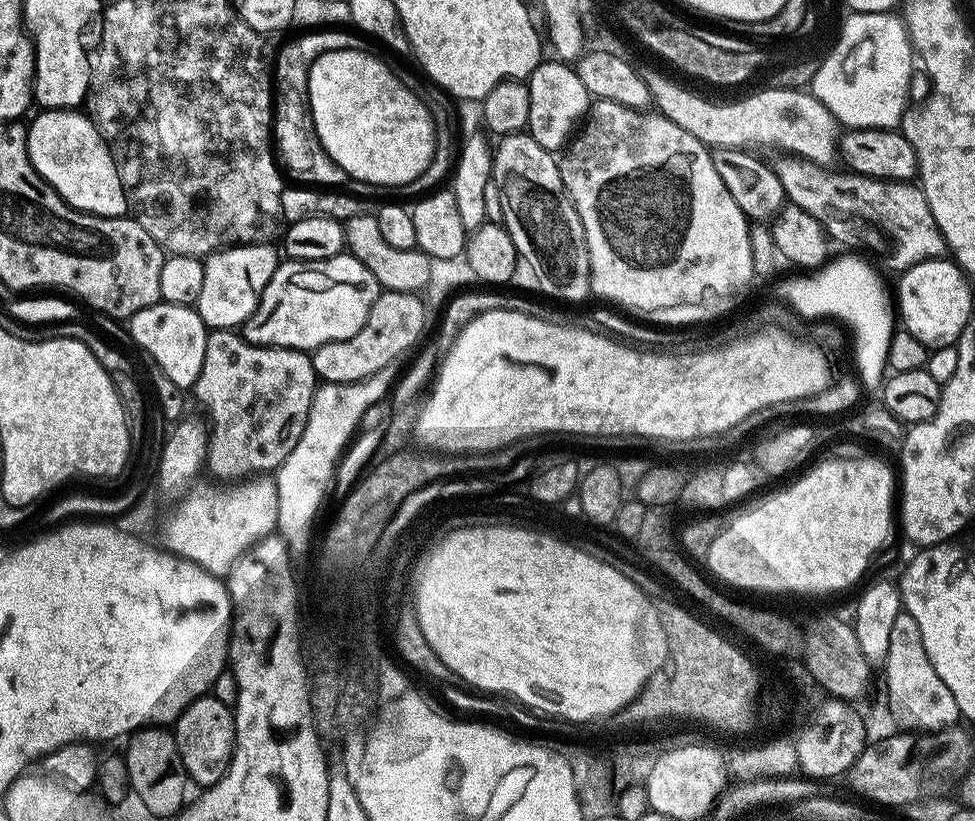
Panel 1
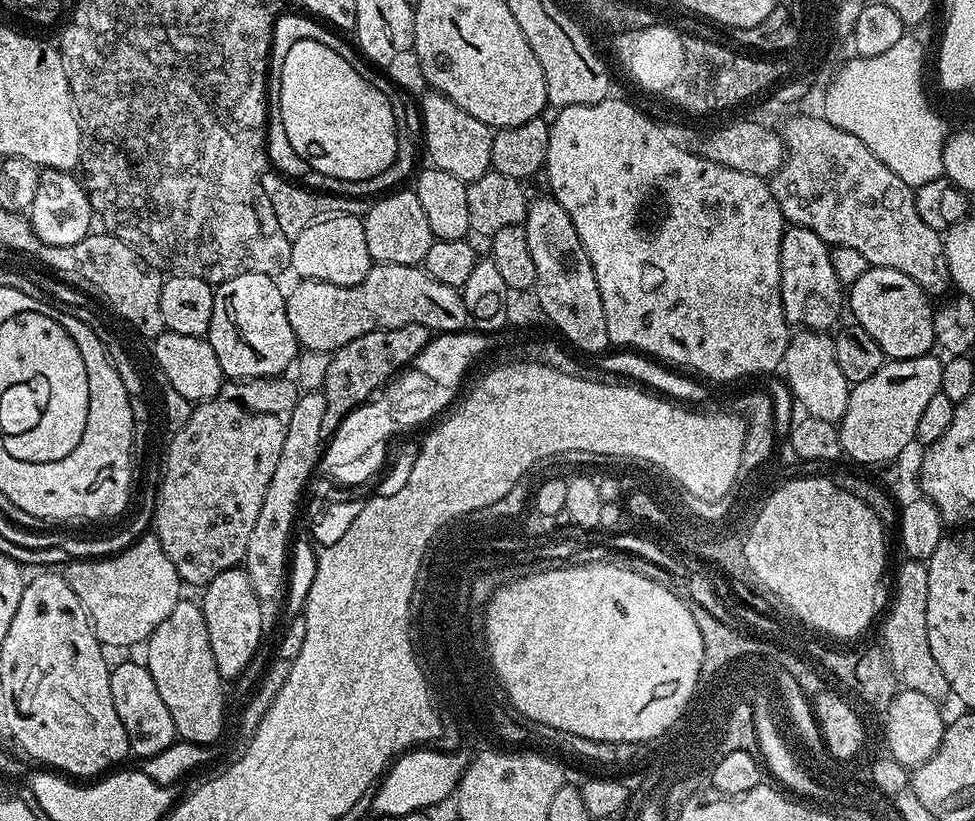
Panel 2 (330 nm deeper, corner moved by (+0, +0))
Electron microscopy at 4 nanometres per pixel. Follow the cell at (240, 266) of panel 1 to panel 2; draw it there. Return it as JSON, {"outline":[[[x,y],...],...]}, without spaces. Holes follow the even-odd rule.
{"outline":[[[238,274],[234,278],[230,278],[226,282],[222,282],[214,291],[214,314],[210,318],[210,326],[208,327],[207,339],[210,346],[214,346],[214,354],[218,354],[218,366],[222,366],[225,377],[231,378],[233,381],[237,380],[257,380],[263,376],[278,376],[283,377],[284,372],[289,367],[293,367],[294,361],[298,355],[298,345],[296,342],[296,335],[294,330],[290,330],[290,320],[286,314],[286,296],[280,288],[276,285],[277,281],[266,274]]]}

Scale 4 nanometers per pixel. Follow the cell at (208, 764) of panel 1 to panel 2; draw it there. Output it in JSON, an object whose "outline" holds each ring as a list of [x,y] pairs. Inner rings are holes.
{"outline":[[[188,598],[170,610],[170,614],[152,631],[146,641],[148,657],[146,663],[150,670],[150,678],[154,678],[154,686],[158,686],[158,694],[162,694],[162,702],[166,702],[166,710],[170,710],[170,718],[174,718],[177,737],[181,741],[196,744],[213,744],[224,732],[224,687],[225,681],[218,674],[218,666],[214,666],[214,653],[210,650],[210,634],[206,634],[206,618],[202,614],[199,603],[191,604]]]}

